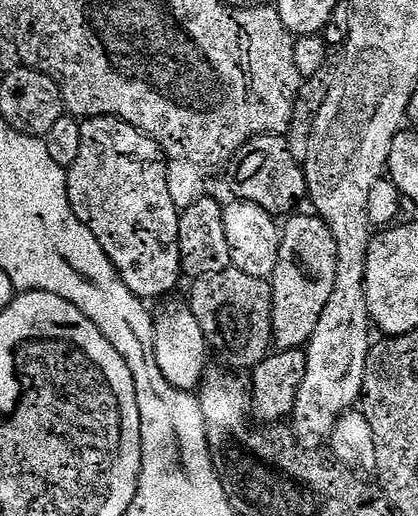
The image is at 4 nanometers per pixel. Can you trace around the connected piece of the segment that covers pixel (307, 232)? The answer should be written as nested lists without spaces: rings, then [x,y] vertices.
[[[318,216],[295,217],[284,221],[278,262],[269,281],[274,337],[284,338],[285,343],[299,348],[315,331],[321,312],[325,312],[325,304],[329,304],[329,296],[336,282],[337,248],[333,234]]]

